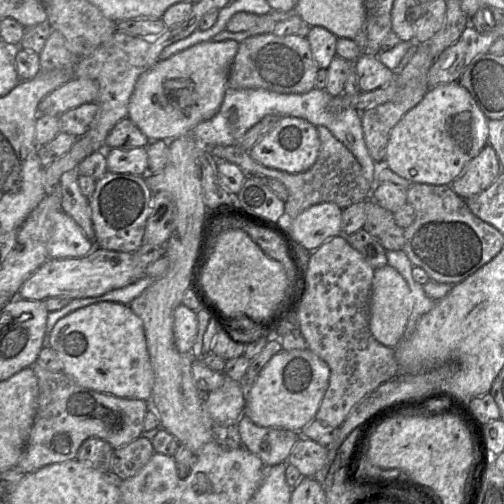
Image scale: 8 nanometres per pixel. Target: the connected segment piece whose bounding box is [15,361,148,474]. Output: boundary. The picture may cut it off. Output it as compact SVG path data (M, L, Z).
M37 361L31 367L37 377L39 394L34 424L15 468L29 474L40 468L77 459L81 445L89 438L107 441L114 449L123 447L142 434L148 403L100 393L78 385L66 373L52 372Z

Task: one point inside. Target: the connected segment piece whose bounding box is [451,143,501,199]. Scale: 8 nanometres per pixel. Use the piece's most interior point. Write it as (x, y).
(479, 174)

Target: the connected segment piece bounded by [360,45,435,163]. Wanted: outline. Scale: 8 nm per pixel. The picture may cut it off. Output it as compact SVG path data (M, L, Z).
M418 45L414 55L405 68L396 74L397 92L388 102L366 109L361 113L362 129L368 151L376 163L383 163L386 155L386 146L392 128L400 121L406 112L416 106L431 88L428 83L428 72L435 57L428 46Z

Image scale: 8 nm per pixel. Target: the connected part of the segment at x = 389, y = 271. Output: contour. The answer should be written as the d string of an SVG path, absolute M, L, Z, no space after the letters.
M390 265L374 270L370 294L369 328L374 338L384 346L395 347L404 334L413 309L413 296L406 280Z

